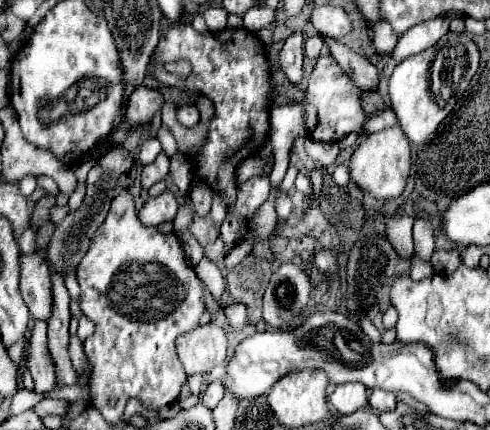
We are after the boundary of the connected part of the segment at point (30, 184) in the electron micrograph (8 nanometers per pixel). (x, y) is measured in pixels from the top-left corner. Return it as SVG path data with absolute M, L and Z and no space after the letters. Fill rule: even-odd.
M27 175L23 177L18 183L19 190L25 197L29 197L37 187L36 177L34 175Z

